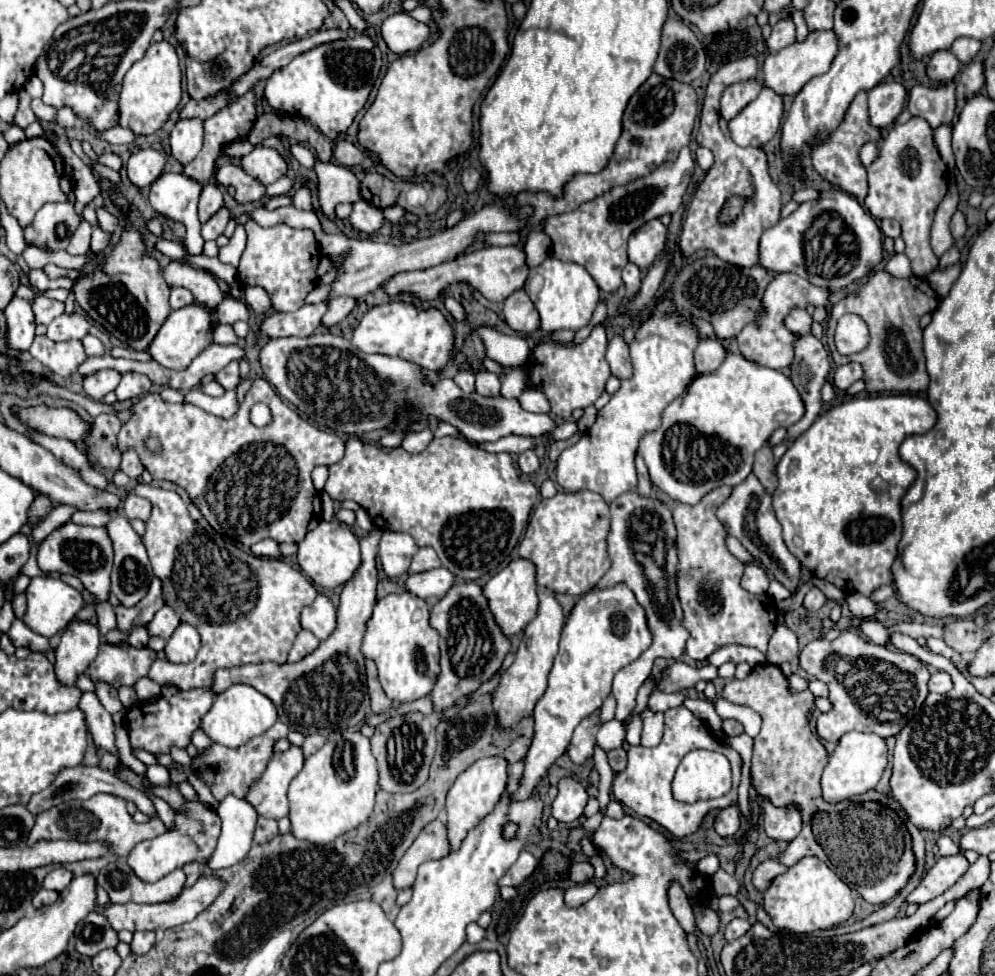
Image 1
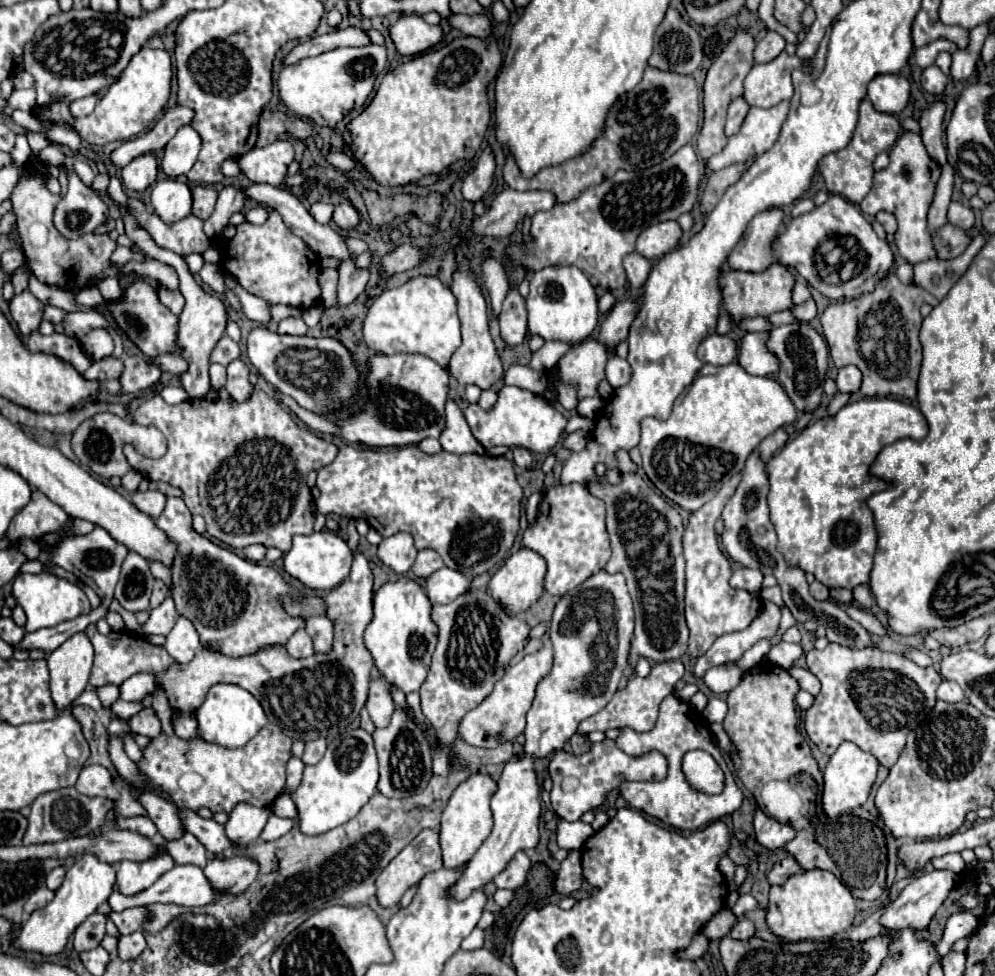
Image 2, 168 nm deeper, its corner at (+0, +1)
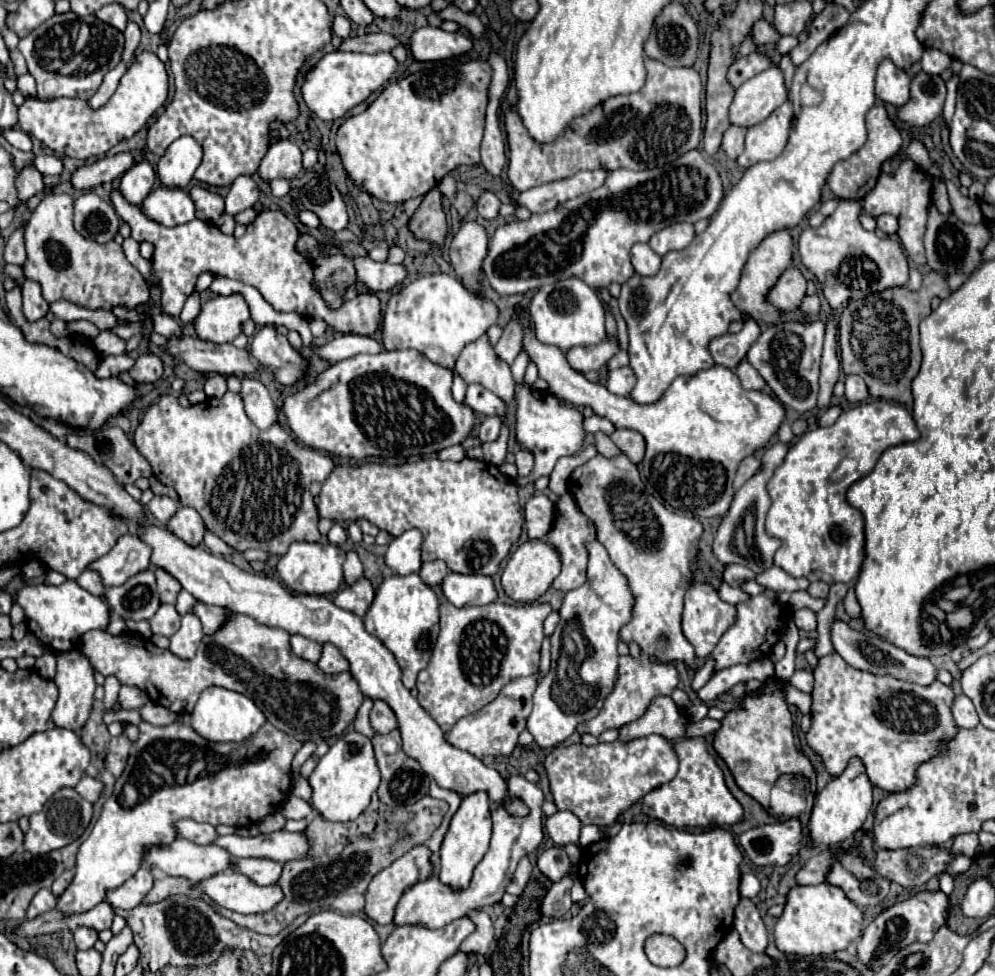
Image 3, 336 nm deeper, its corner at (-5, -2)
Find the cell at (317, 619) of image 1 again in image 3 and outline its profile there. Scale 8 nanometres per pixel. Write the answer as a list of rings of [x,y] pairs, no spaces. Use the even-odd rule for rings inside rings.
[[[331,642],[323,644],[323,654],[321,654],[317,666],[323,672],[345,672],[345,670],[349,670],[349,662],[341,654],[341,650],[337,646],[333,646]]]

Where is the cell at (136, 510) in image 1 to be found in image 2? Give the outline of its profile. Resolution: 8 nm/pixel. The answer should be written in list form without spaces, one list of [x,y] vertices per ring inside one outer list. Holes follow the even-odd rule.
[[[146,491],[146,493],[132,493],[132,503],[146,515],[150,517],[158,517],[166,505],[166,495],[162,495],[160,491]]]

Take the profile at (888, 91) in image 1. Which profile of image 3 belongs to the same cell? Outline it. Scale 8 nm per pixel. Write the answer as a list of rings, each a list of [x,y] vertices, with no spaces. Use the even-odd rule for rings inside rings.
[[[883,60],[875,78],[875,96],[893,106],[903,106],[909,100],[909,76],[895,68],[891,60]]]

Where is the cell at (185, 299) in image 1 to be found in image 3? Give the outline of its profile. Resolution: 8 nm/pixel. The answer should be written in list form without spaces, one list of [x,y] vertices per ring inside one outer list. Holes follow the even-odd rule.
[[[111,192],[111,202],[117,210],[117,214],[131,226],[131,238],[135,238],[137,242],[151,242],[153,244],[153,258],[151,258],[151,264],[155,268],[155,274],[159,278],[159,290],[161,290],[161,308],[163,312],[167,312],[169,316],[179,316],[181,310],[183,310],[183,304],[187,300],[187,296],[193,292],[195,288],[195,282],[197,282],[197,276],[203,272],[203,270],[211,270],[219,276],[225,276],[225,278],[231,278],[231,280],[239,280],[243,284],[249,284],[249,286],[255,286],[261,296],[277,310],[277,312],[297,312],[305,318],[323,318],[329,326],[333,326],[335,330],[339,332],[353,332],[353,334],[365,334],[365,336],[371,336],[377,328],[379,328],[379,322],[381,322],[381,304],[379,304],[379,298],[371,292],[367,294],[359,294],[357,298],[353,298],[349,302],[349,306],[341,306],[339,310],[337,308],[329,308],[327,302],[323,300],[321,292],[315,288],[313,284],[313,264],[309,258],[305,258],[299,250],[297,250],[297,240],[299,240],[299,230],[297,226],[281,212],[281,210],[263,210],[259,212],[257,220],[253,224],[247,226],[247,232],[237,238],[237,236],[227,236],[223,234],[217,226],[211,226],[209,222],[203,222],[203,220],[191,220],[189,224],[181,224],[181,226],[175,226],[175,228],[165,228],[163,224],[157,224],[155,220],[151,220],[143,208],[139,204],[129,204],[121,192]]]

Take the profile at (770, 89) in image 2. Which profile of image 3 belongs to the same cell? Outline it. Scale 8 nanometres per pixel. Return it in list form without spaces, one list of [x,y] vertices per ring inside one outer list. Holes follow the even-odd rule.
[[[773,66],[737,88],[735,100],[729,108],[731,124],[741,124],[747,128],[759,124],[787,100],[789,90],[785,88],[783,70]]]

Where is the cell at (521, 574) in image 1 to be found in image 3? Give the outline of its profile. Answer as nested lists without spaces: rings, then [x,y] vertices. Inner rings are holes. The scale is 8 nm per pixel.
[[[529,540],[521,544],[507,560],[507,566],[501,574],[501,584],[511,600],[519,604],[533,604],[549,590],[551,582],[559,576],[559,572],[561,572],[561,560],[557,550],[551,548],[545,540]]]

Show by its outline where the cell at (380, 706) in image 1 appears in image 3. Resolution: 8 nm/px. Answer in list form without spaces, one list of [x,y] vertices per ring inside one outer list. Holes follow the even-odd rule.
[[[375,700],[371,710],[371,726],[377,734],[389,734],[397,726],[395,712],[389,708],[385,700]]]

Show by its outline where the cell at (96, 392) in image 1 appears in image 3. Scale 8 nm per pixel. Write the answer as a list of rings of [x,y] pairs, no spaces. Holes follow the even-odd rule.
[[[121,354],[121,356],[105,356],[99,364],[99,368],[95,370],[97,378],[111,378],[111,376],[119,376],[119,372],[123,370],[131,370],[131,366],[135,364],[135,360],[129,354]]]

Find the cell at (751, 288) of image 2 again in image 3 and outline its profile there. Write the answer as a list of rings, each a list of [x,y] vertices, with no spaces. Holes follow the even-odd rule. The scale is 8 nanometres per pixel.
[[[787,268],[765,298],[777,310],[791,312],[799,308],[805,296],[805,288],[807,288],[807,280],[803,278],[803,274],[797,268]]]

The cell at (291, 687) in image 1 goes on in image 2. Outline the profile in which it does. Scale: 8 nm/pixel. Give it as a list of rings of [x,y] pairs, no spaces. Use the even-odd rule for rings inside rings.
[[[362,553],[354,557],[348,581],[344,579],[336,589],[326,595],[328,619],[334,623],[334,647],[328,655],[314,655],[294,659],[282,645],[260,649],[248,657],[224,657],[214,649],[200,649],[196,657],[182,665],[174,661],[164,647],[148,643],[146,637],[132,633],[98,633],[96,625],[88,625],[84,633],[94,647],[94,665],[90,685],[120,685],[136,673],[152,673],[156,685],[168,691],[168,703],[182,713],[196,711],[208,689],[216,683],[232,683],[250,691],[262,705],[270,723],[280,725],[282,733],[290,739],[314,741],[336,737],[354,719],[368,699],[368,681],[372,669],[372,655],[368,653],[362,633],[372,621],[372,571]]]

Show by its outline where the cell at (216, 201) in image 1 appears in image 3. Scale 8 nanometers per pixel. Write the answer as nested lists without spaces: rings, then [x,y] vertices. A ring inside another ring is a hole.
[[[193,186],[189,190],[193,202],[195,202],[195,208],[197,208],[197,218],[199,220],[205,220],[209,224],[217,222],[219,216],[223,214],[223,198],[215,192],[209,192],[207,188],[203,186]]]

